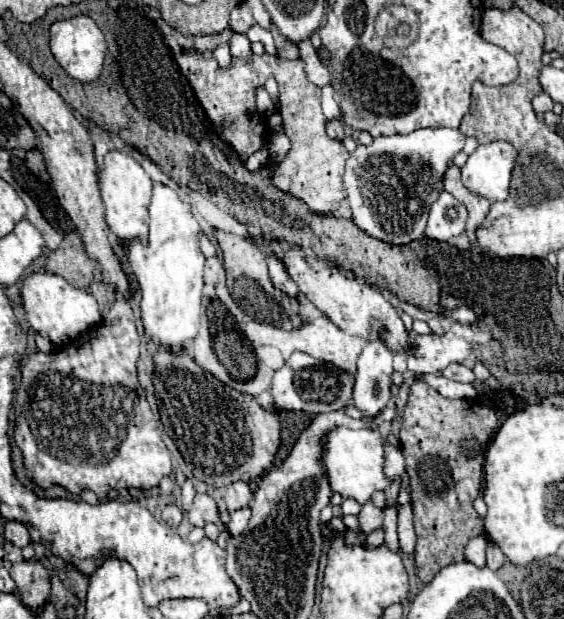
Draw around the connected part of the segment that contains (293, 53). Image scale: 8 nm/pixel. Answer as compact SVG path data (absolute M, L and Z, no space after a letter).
M272 26L272 28L270 28L270 32L272 32L274 40L276 40L278 56L280 56L280 58L288 58L288 60L296 60L296 58L298 58L298 48L296 48L294 44L286 42L286 38L278 32L278 28L276 28L276 26Z

